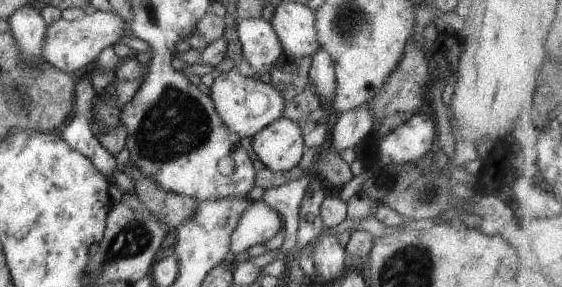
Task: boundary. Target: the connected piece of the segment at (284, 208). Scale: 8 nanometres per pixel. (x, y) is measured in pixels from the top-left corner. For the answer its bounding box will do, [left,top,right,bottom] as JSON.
[260,173,313,254]

